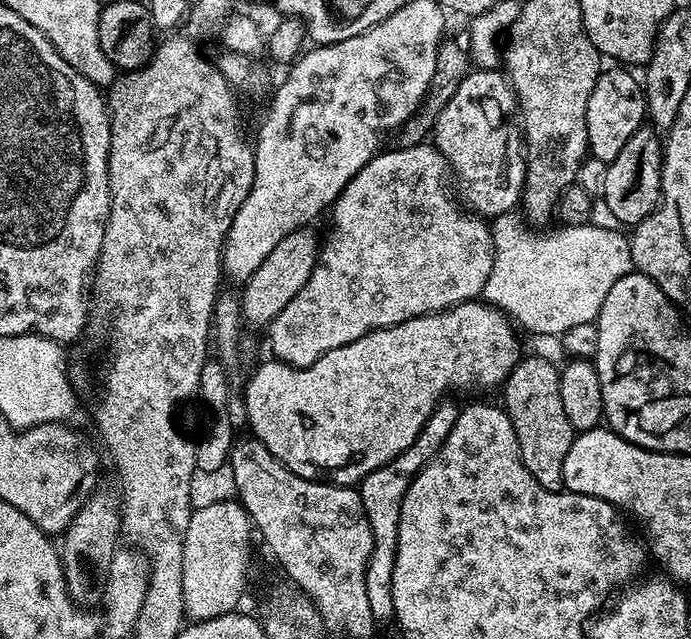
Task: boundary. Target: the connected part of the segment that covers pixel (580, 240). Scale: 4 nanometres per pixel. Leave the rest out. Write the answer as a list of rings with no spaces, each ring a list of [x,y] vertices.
[[[516,210],[511,212],[504,212],[502,215],[493,217],[490,227],[492,229],[492,262],[491,270],[486,286],[482,293],[483,299],[498,308],[509,319],[512,319],[519,327],[524,326],[528,331],[538,334],[540,336],[554,336],[554,338],[561,336],[578,324],[594,322],[597,314],[599,314],[602,303],[606,300],[606,295],[610,292],[610,287],[614,286],[614,282],[625,277],[626,274],[634,270],[635,264],[633,262],[632,247],[629,237],[624,232],[614,229],[600,228],[594,224],[575,224],[563,225],[558,228],[558,231],[550,234],[542,234],[540,230],[532,229],[524,220],[523,215]]]

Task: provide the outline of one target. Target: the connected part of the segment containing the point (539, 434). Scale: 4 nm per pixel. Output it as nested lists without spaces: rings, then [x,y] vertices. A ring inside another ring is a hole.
[[[525,355],[514,366],[514,370],[504,379],[502,393],[504,401],[502,407],[508,414],[508,422],[514,426],[514,434],[518,438],[518,450],[526,470],[534,474],[534,478],[546,490],[558,492],[564,488],[562,478],[562,462],[566,462],[566,450],[570,450],[574,435],[570,426],[570,418],[566,418],[566,410],[562,410],[562,393],[558,391],[560,385],[560,368],[552,365],[544,356]]]

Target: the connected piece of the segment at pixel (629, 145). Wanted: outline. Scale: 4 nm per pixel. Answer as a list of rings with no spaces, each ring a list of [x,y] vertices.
[[[641,126],[622,146],[618,158],[607,164],[602,197],[622,226],[641,224],[660,203],[660,175],[664,165],[664,149],[657,129]]]

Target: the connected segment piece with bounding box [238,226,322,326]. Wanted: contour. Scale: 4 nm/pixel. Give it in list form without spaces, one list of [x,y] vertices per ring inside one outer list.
[[[305,226],[286,234],[286,238],[282,238],[282,242],[278,242],[278,246],[274,246],[274,250],[266,254],[262,266],[254,270],[249,280],[243,281],[244,293],[239,293],[238,299],[240,315],[245,325],[267,326],[271,324],[273,318],[284,309],[286,302],[290,302],[290,298],[294,298],[294,294],[298,294],[298,290],[306,286],[322,247],[321,241],[319,239],[316,241],[312,230],[311,227]]]

